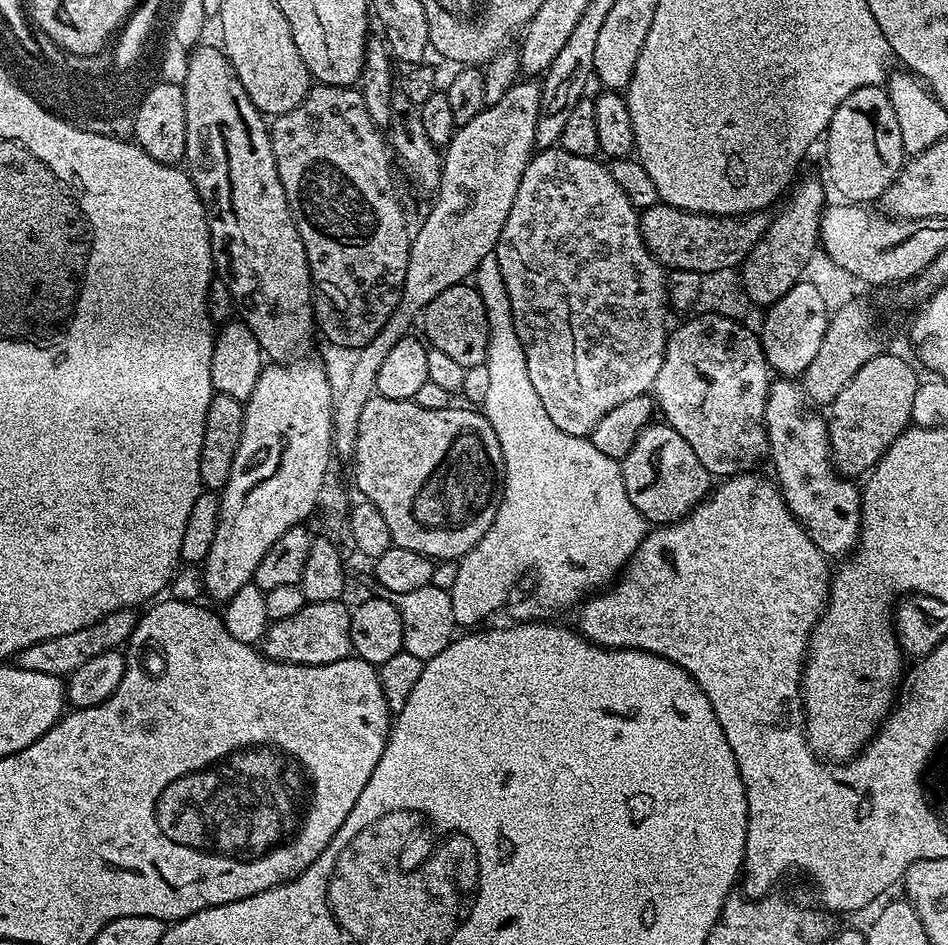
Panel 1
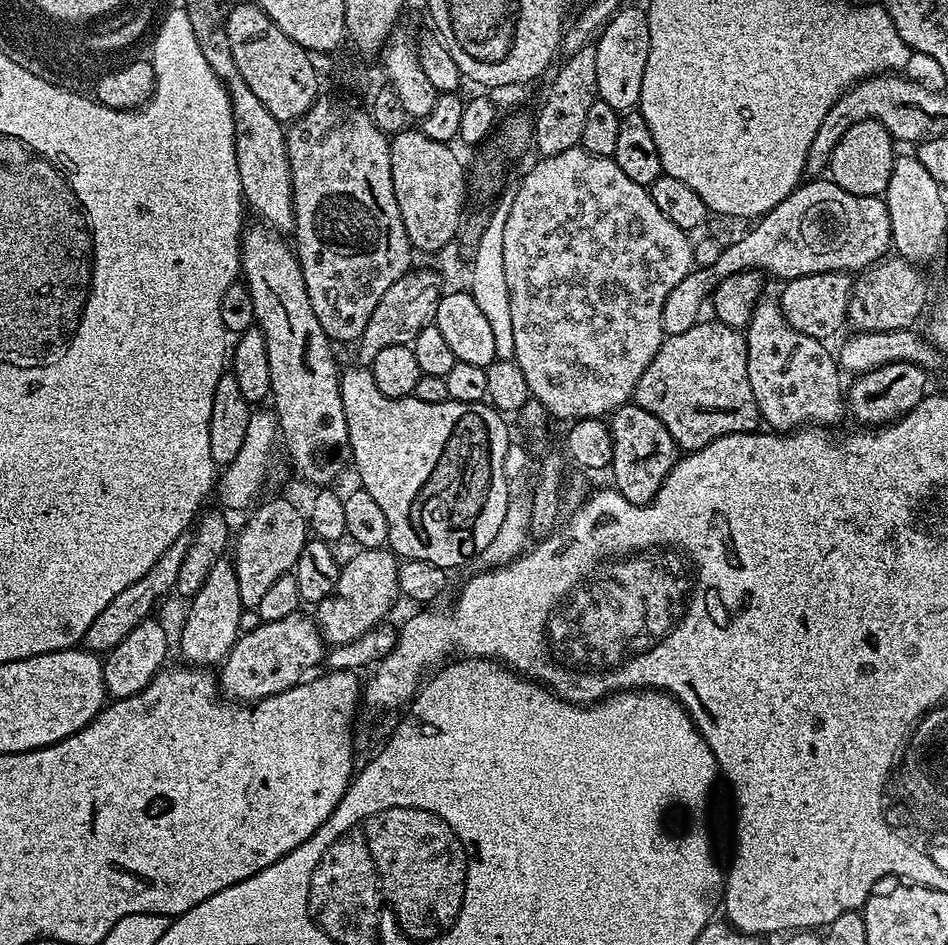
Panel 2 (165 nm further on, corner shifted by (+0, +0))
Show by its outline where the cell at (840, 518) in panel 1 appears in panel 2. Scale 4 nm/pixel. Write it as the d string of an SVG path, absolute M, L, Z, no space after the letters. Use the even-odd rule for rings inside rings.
M761 299L752 312L746 329L748 361L746 374L750 378L750 390L754 390L754 402L760 411L760 419L769 429L783 434L805 426L833 426L846 416L846 388L840 385L842 369L837 357L825 341L815 340L790 326L775 299Z

